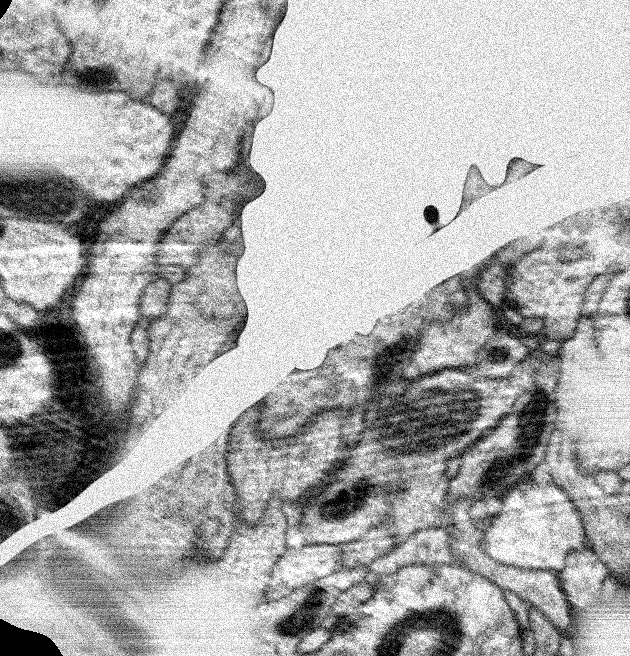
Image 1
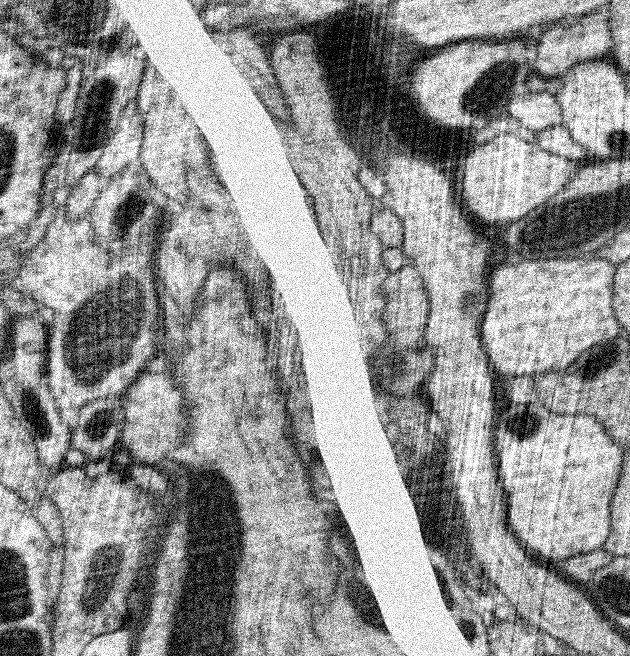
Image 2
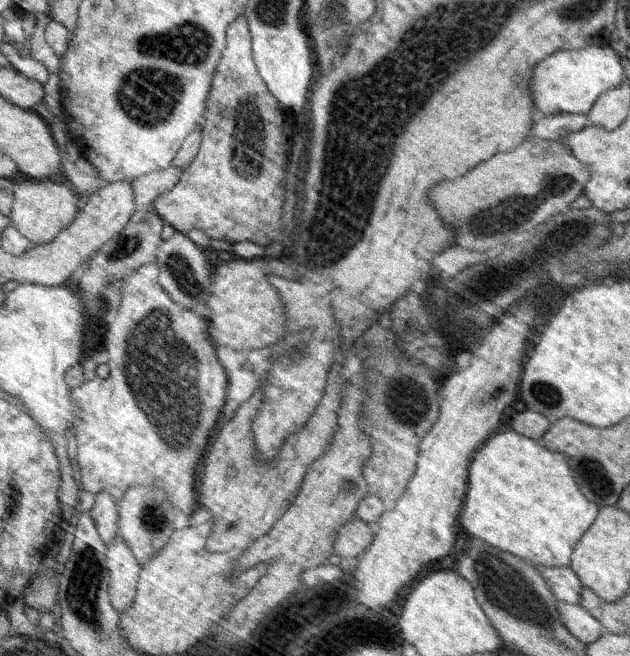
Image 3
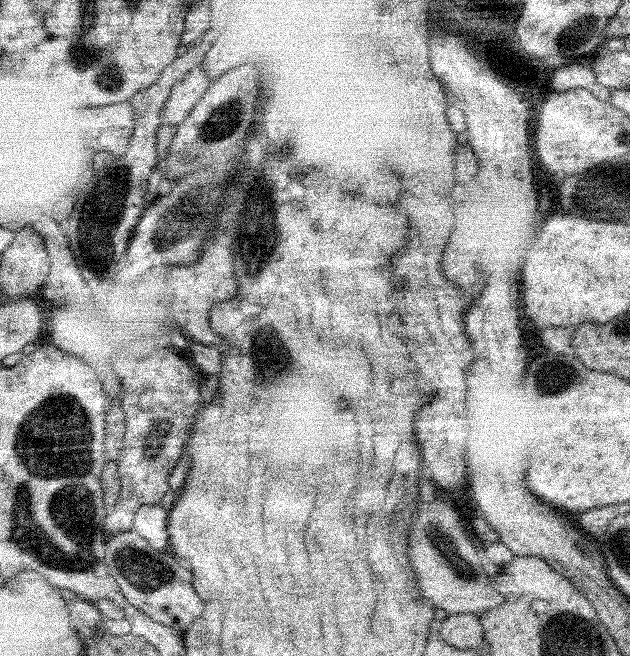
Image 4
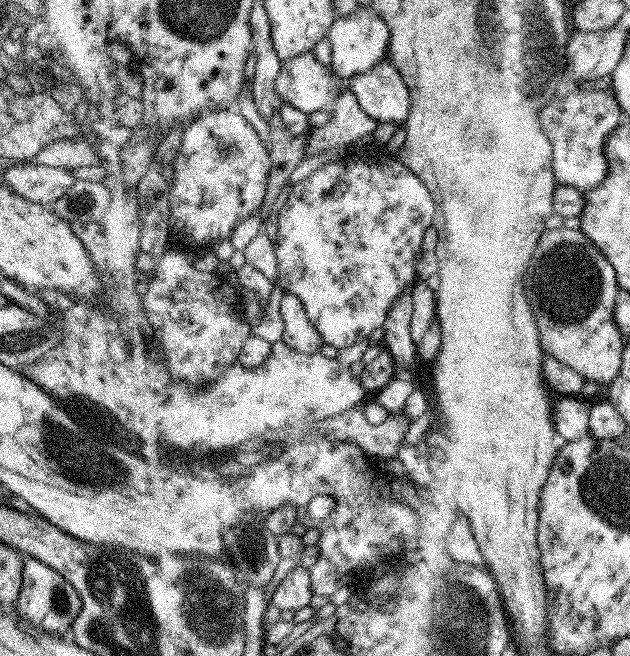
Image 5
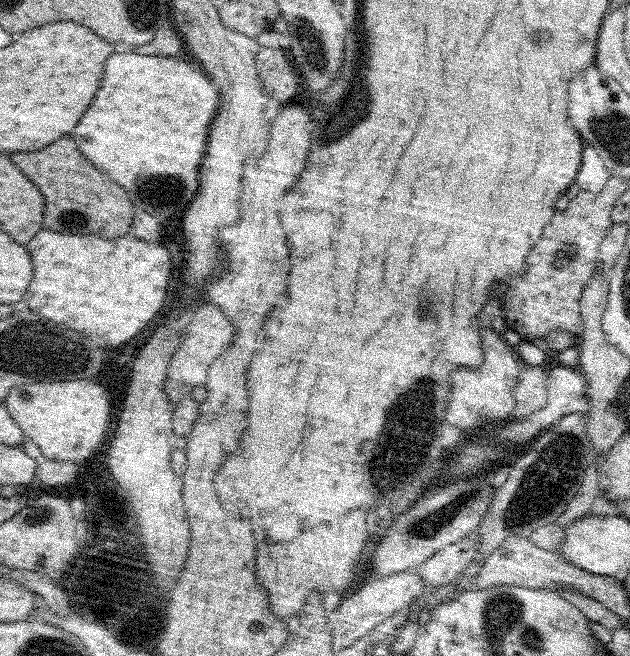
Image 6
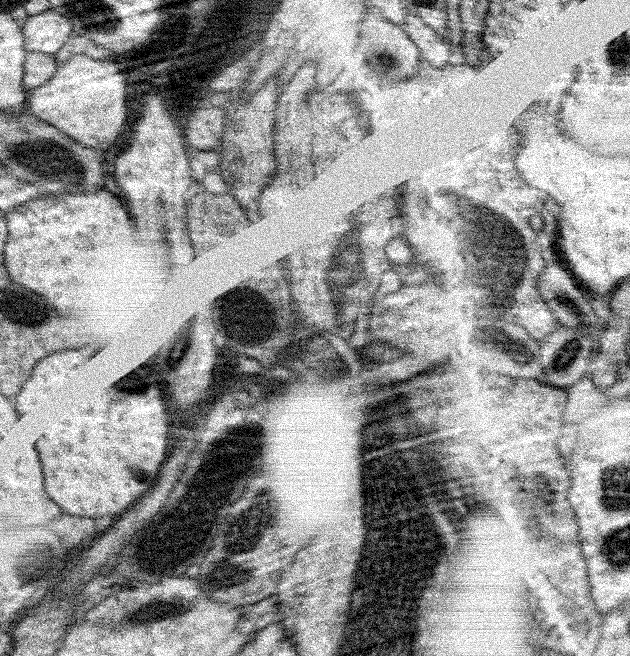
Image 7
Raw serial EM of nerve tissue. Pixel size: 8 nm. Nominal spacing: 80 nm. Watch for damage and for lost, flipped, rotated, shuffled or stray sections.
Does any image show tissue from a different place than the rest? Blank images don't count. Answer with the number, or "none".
5

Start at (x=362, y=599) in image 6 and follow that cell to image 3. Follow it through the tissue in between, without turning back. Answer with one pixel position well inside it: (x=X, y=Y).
(x=125, y=571)

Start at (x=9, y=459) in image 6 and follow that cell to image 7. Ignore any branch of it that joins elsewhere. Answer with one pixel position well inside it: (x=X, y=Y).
(x=44, y=32)

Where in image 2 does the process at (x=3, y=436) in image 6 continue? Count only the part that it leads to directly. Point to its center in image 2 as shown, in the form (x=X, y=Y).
(x=556, y=139)

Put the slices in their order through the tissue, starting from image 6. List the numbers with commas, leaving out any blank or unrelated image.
6, 4, 1, 2, 3, 7

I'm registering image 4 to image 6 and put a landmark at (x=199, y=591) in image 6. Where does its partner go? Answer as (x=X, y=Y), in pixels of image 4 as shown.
(x=405, y=6)

